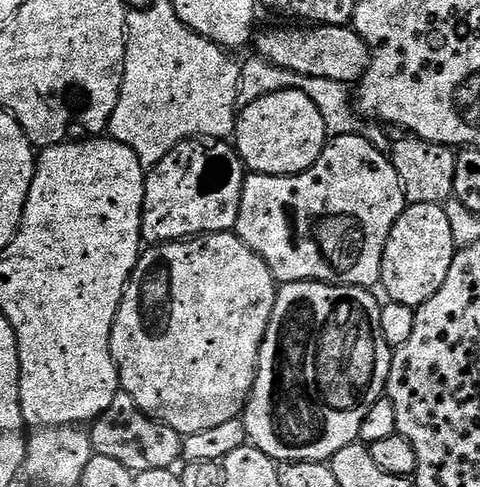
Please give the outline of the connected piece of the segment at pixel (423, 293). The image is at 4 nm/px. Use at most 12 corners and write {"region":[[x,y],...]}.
{"region":[[441,203],[405,205],[382,252],[387,301],[426,304],[457,249]]}

